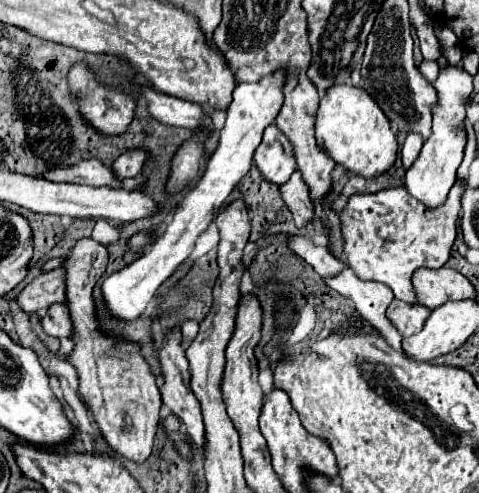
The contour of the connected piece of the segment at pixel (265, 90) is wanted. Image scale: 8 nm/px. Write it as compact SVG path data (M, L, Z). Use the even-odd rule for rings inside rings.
M277 70L259 82L253 84L239 84L233 92L233 102L227 110L227 122L219 136L219 146L213 156L207 160L207 170L197 182L197 186L185 196L179 204L171 224L167 230L157 238L147 254L143 254L137 262L125 266L119 272L113 272L103 280L103 296L107 300L109 310L121 320L135 320L139 314L145 312L147 304L157 294L157 288L187 260L191 254L195 240L207 230L207 226L215 218L215 210L223 204L227 194L237 188L243 174L249 172L253 162L253 152L261 142L263 130L271 126L283 106L283 84L287 82L287 72Z

